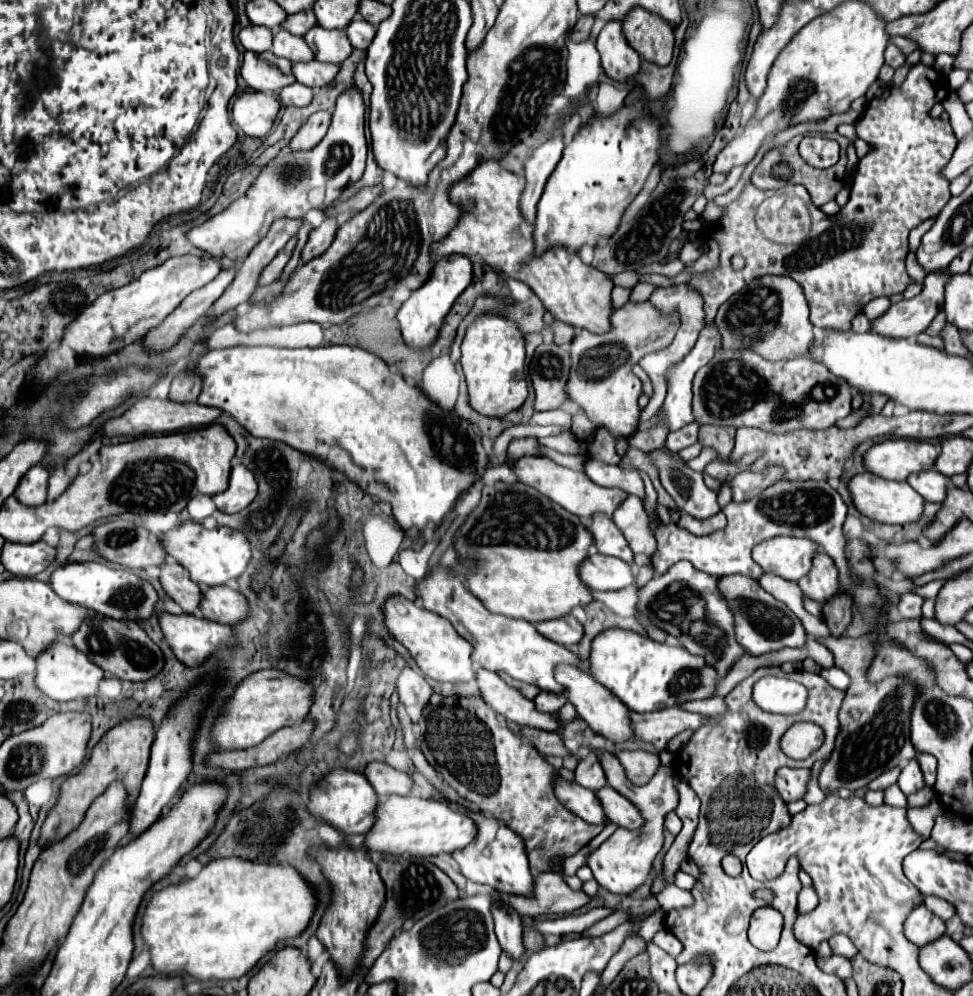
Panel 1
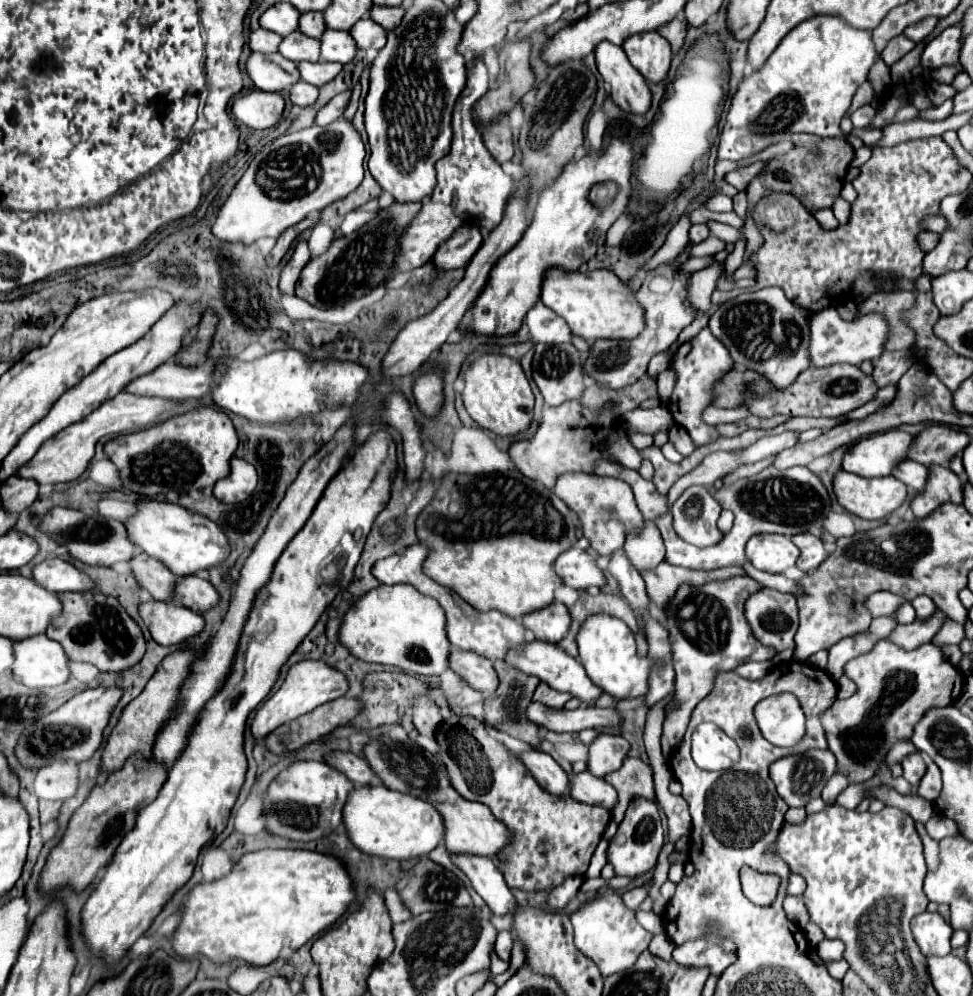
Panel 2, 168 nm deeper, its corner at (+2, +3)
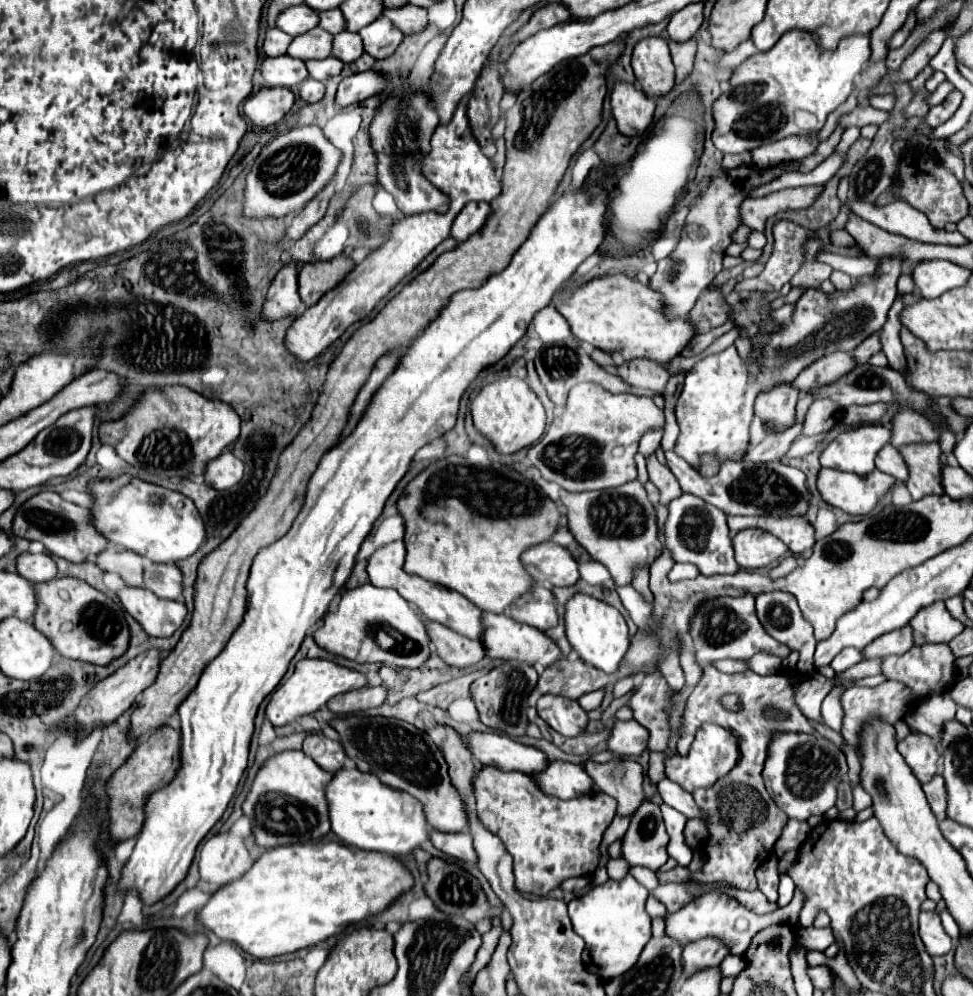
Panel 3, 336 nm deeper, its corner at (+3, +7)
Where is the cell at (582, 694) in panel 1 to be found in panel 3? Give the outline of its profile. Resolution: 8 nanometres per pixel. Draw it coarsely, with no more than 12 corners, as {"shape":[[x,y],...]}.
{"shape":[[483,614],[491,658],[541,664],[561,660],[559,646],[505,614]]}

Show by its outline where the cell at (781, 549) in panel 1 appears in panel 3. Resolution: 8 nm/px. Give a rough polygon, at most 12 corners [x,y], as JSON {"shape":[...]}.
{"shape":[[761,528],[733,536],[741,568],[765,568],[787,544]]}

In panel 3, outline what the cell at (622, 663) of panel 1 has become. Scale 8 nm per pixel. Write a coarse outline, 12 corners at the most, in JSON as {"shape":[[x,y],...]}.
{"shape":[[577,594],[567,640],[585,664],[615,674],[629,648],[617,608]]}

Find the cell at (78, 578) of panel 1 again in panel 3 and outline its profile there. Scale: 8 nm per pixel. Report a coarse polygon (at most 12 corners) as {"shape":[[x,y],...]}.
{"shape":[[21,554],[17,572],[33,584],[59,576],[49,554]]}

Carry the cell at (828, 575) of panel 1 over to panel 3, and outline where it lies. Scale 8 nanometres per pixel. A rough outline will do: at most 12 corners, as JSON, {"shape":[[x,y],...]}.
{"shape":[[801,516],[727,518],[731,534],[757,526],[791,552],[815,546],[815,530]]}

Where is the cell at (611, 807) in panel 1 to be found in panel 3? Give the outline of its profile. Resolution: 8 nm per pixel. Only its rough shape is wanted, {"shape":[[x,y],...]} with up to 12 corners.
{"shape":[[549,762],[533,780],[543,792],[563,800],[593,790],[585,768]]}

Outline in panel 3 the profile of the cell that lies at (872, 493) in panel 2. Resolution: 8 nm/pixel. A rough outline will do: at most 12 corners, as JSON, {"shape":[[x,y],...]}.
{"shape":[[821,468],[823,500],[869,514],[897,480],[879,470],[857,476]]}

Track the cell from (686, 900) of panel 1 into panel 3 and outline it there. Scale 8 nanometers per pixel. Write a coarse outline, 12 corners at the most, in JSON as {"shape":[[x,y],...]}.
{"shape":[[631,868],[635,876],[649,892],[659,886],[653,870]]}

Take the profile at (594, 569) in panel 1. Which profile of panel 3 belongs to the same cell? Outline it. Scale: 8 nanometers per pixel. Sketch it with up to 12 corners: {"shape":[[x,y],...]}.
{"shape":[[555,542],[529,548],[523,564],[533,580],[571,586],[579,562]]}

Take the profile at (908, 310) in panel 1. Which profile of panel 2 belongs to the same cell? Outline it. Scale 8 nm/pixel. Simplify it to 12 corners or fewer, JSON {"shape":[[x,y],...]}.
{"shape":[[836,308],[810,318],[810,362],[858,366],[882,354],[880,314],[846,322]]}

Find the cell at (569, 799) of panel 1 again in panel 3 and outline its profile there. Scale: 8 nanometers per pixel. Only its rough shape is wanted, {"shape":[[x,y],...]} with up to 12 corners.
{"shape":[[497,732],[471,734],[481,764],[529,776],[549,764],[545,752]]}

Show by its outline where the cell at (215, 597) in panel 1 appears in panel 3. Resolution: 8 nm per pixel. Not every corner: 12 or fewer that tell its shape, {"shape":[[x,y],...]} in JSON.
{"shape":[[175,564],[145,566],[145,586],[165,600],[183,598]]}

